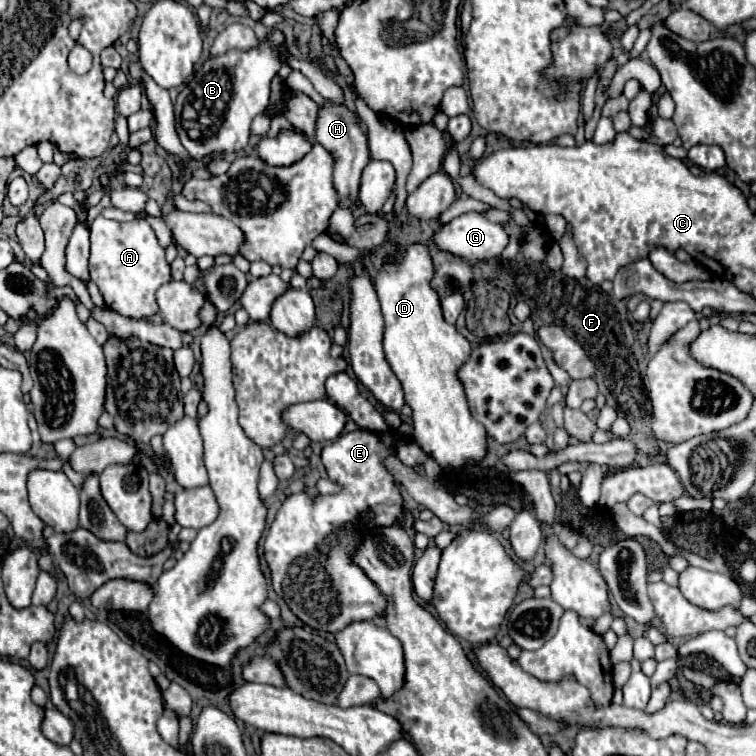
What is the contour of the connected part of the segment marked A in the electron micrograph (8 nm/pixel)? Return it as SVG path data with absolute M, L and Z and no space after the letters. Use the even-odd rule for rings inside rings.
M96 216L90 224L90 278L100 288L104 302L122 316L128 318L144 318L158 312L158 304L154 292L172 280L170 264L166 262L164 248L160 246L154 230L146 220L132 220L132 222L116 222L104 216Z

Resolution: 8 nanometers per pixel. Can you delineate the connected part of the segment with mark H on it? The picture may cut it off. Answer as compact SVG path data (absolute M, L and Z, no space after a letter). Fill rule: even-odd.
M324 100L324 104L318 108L314 138L334 156L334 188L340 196L340 208L356 210L360 206L358 204L360 176L362 176L362 170L366 168L366 164L370 162L368 140L358 122L358 116L352 110L348 110L346 104L336 104L332 100Z

